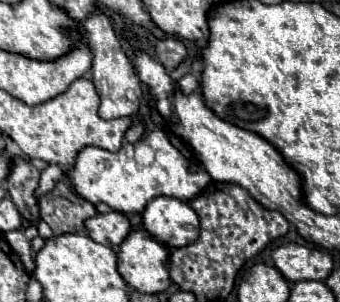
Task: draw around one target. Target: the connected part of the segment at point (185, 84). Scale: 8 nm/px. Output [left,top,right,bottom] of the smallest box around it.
[178,75,200,93]

